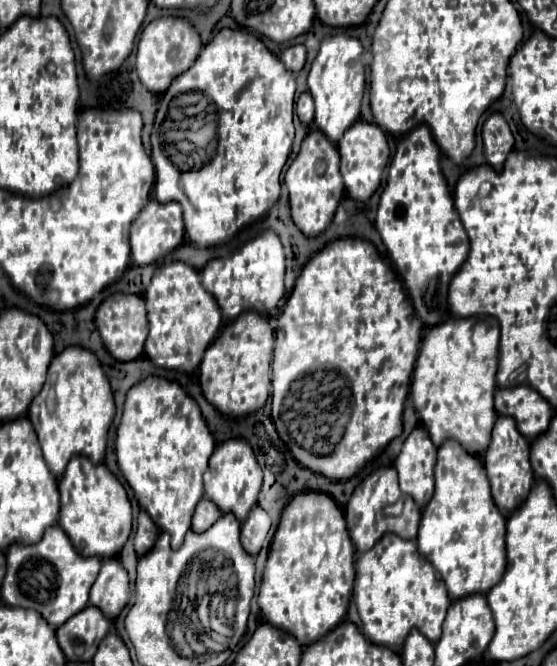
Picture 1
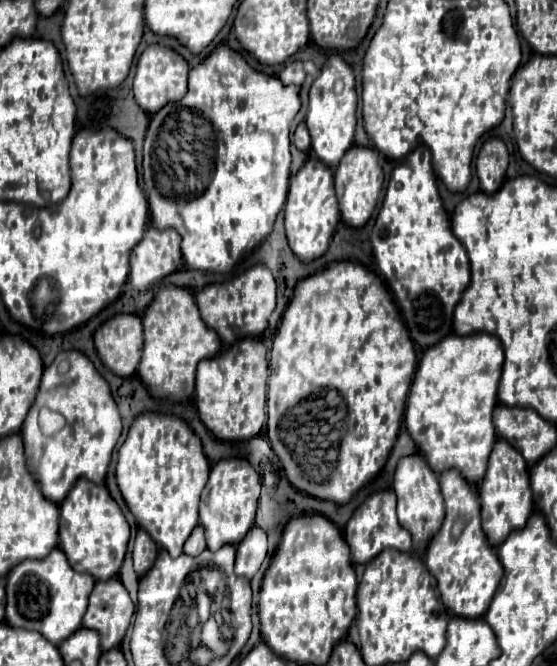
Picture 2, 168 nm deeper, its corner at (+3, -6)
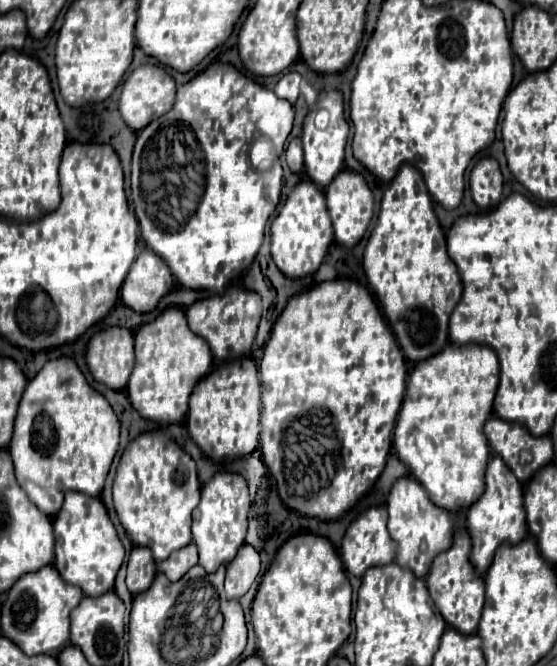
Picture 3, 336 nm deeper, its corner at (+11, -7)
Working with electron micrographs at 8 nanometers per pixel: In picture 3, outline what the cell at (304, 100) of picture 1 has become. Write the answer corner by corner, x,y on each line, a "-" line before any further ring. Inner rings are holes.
299,137
289,141
287,151
285,151
285,159
287,159
287,165
289,165
291,171
299,173
303,169
303,147
301,147
301,139

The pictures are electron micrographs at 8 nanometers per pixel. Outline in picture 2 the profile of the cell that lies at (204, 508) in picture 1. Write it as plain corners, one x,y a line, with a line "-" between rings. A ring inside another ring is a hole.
197,526
189,536
189,540
185,542
183,552
189,556
199,556
203,550
205,550
205,532
203,532
203,526

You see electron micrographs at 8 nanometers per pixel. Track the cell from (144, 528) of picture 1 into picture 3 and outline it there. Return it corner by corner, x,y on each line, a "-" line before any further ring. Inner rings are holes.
133,547
127,563
127,587
133,595
149,589
153,583
153,577
157,573
155,559
149,551
149,547

